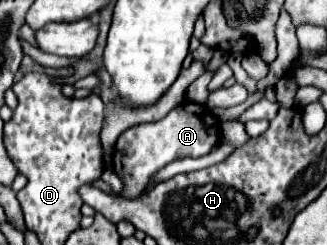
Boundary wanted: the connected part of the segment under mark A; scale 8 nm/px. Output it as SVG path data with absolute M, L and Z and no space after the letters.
M185 101L179 107L175 107L161 121L143 123L143 125L135 125L127 129L117 139L115 151L113 151L113 171L123 181L123 191L119 195L127 199L139 197L149 185L149 179L159 169L163 169L175 159L207 155L217 143L219 143L219 125L215 117L211 115L209 109L191 101Z

